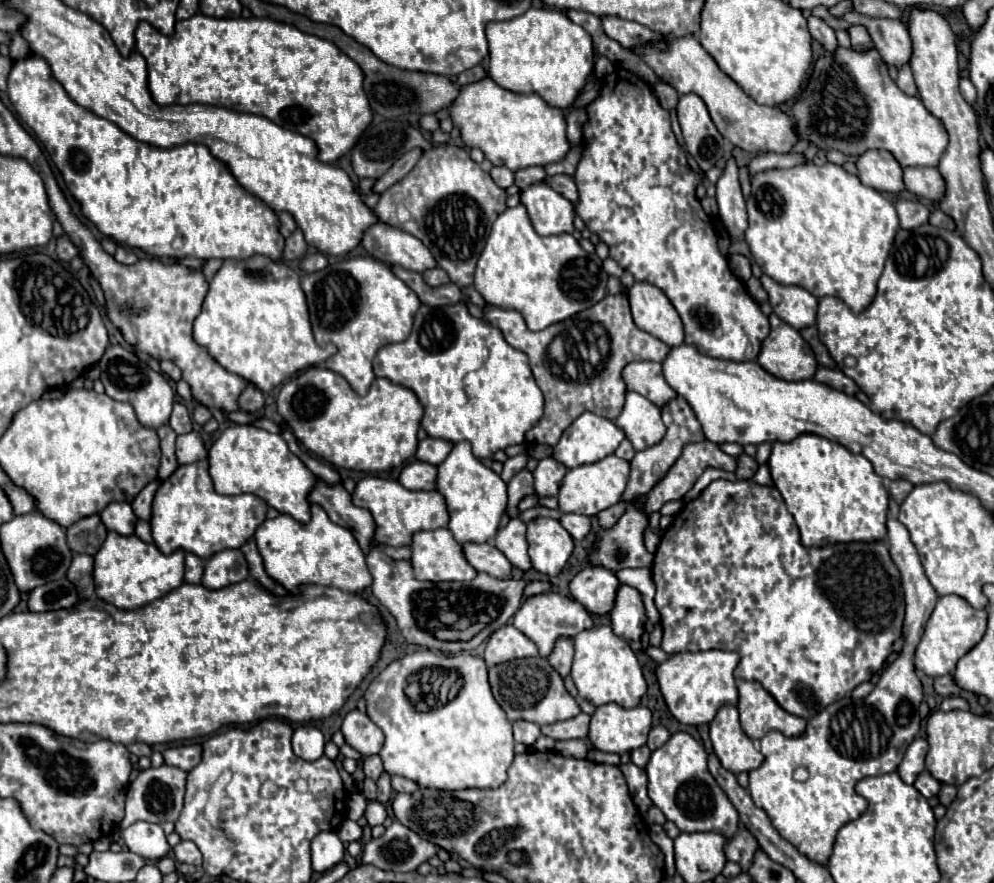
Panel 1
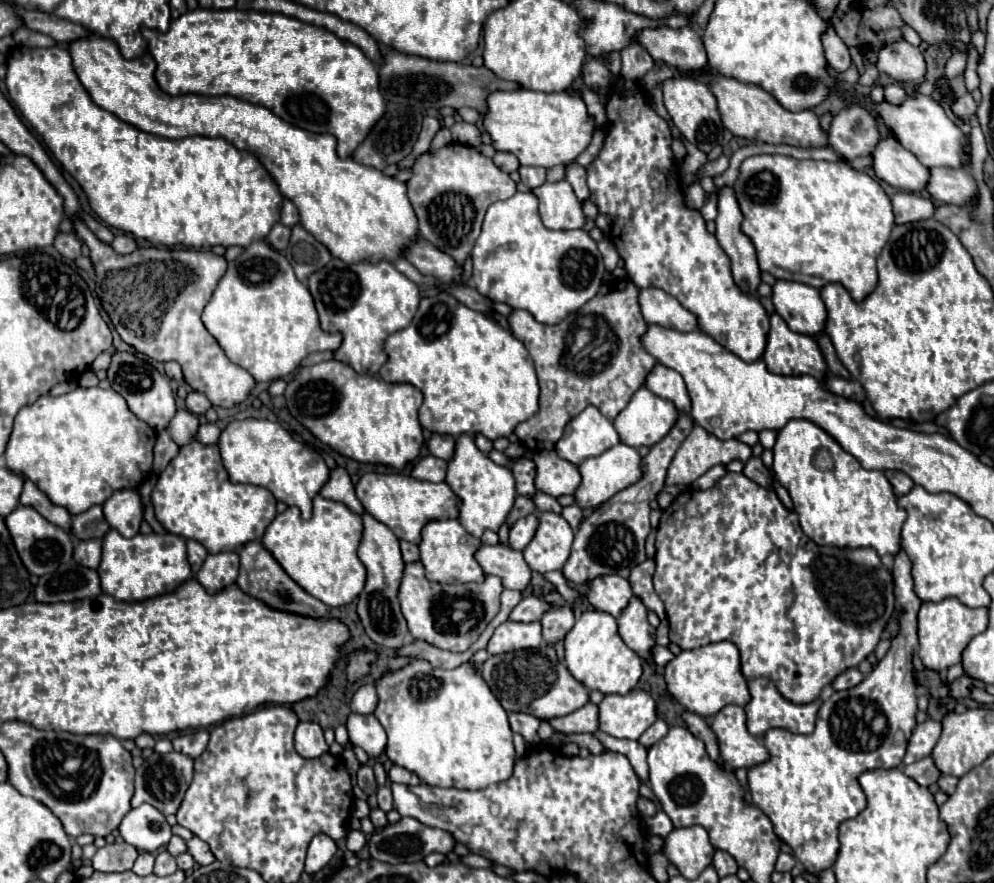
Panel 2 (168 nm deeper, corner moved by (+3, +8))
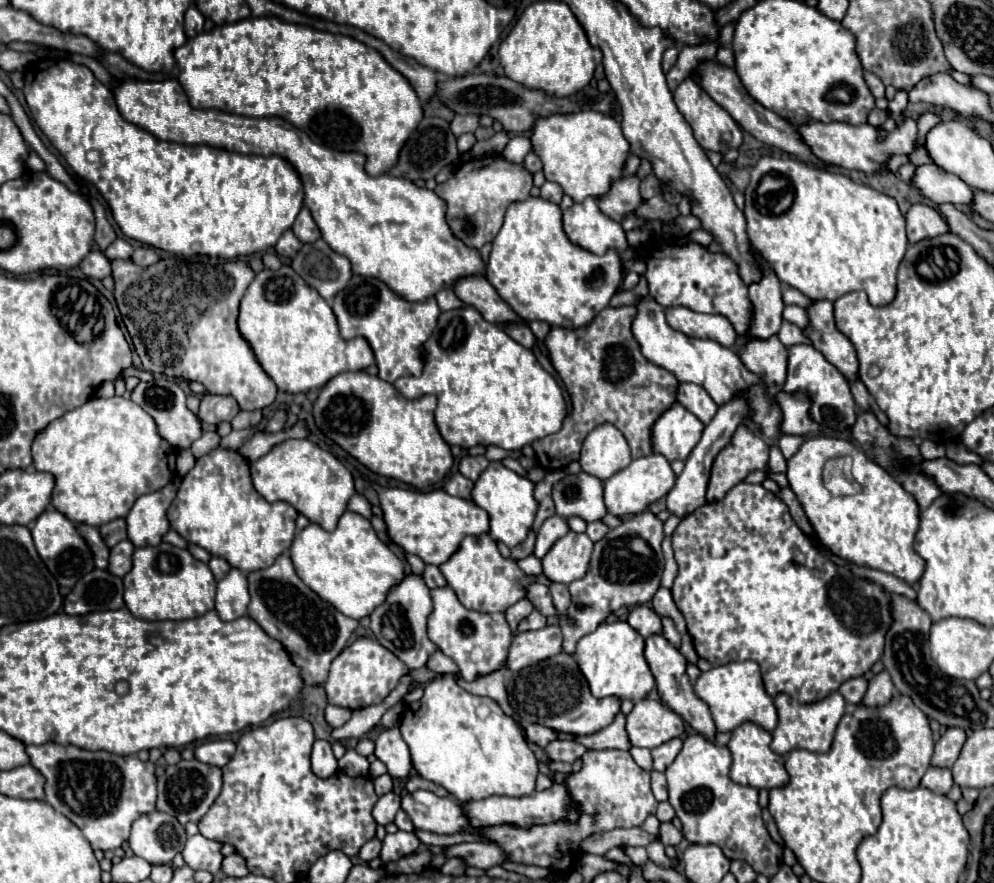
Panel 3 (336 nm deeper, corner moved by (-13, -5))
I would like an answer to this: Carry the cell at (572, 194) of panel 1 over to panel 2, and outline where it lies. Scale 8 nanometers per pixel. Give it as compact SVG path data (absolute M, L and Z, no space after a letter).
M570 165L568 171L566 171L566 181L574 187L574 193L580 201L586 201L590 199L590 189L586 185L586 167L582 165Z

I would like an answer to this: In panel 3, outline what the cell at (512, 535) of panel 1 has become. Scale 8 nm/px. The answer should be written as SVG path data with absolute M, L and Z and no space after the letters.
M552 516L552 518L544 520L544 524L540 526L538 536L536 536L534 556L536 556L536 558L544 558L546 552L554 546L554 542L560 540L568 530L570 530L570 528L568 528L566 520L560 518L560 516Z

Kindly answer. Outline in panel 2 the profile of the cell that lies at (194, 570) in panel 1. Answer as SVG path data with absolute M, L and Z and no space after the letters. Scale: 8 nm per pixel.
M188 541L188 561L190 561L194 573L198 573L198 569L202 567L202 563L206 559L206 555L208 555L208 551L198 541Z

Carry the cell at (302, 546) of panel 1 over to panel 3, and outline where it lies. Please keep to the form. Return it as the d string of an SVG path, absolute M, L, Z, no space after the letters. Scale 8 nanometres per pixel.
M344 512L332 532L326 532L318 524L308 524L294 536L290 558L296 574L308 588L338 612L356 620L370 616L384 602L388 590L404 578L402 560L376 536L370 520L354 512Z

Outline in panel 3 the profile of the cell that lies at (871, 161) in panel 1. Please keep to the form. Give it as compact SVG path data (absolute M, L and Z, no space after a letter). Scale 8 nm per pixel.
M936 164L918 166L912 178L912 186L934 204L970 204L972 188L966 186L958 176L944 172Z

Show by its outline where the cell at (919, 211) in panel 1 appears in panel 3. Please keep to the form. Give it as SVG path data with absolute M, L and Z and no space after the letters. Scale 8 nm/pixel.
M914 204L906 212L906 230L908 230L908 242L916 244L918 240L934 238L948 232L948 224L936 208L926 204Z

